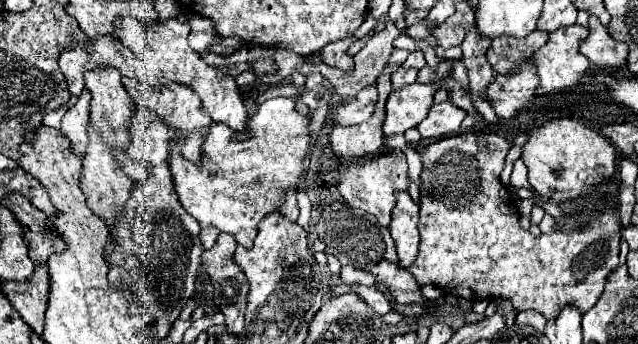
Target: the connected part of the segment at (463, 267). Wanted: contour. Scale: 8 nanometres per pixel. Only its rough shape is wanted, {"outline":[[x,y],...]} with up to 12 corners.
{"outline":[[503,136],[421,152],[419,284],[585,314],[619,266],[619,214],[533,238]]}

